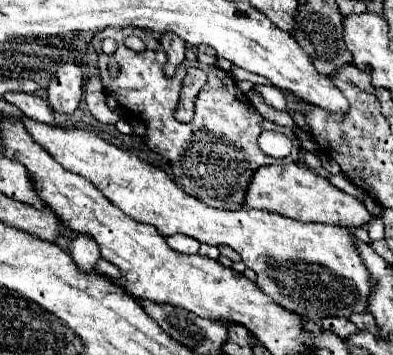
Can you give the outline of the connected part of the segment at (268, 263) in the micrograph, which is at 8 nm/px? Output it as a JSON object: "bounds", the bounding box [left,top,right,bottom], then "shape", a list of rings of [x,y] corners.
{"bounds":[21,118,373,322],"shape":[[[23,118],[21,120],[27,132],[41,144],[65,170],[75,172],[85,176],[89,182],[93,182],[117,208],[121,208],[125,214],[139,222],[153,224],[161,236],[171,236],[171,234],[187,234],[193,236],[199,242],[219,246],[227,244],[233,250],[237,250],[243,258],[243,264],[251,268],[257,274],[257,284],[263,294],[273,298],[279,306],[287,308],[289,312],[297,312],[303,318],[309,318],[313,322],[319,322],[325,316],[345,316],[349,318],[351,312],[363,312],[367,310],[367,296],[373,288],[373,280],[369,280],[369,272],[363,266],[355,240],[351,238],[349,232],[345,232],[339,226],[329,226],[329,224],[313,224],[313,222],[297,222],[293,218],[285,218],[281,214],[273,214],[267,210],[257,210],[257,208],[239,208],[239,210],[221,210],[221,208],[211,208],[203,204],[201,200],[189,196],[183,188],[173,184],[169,174],[161,170],[159,166],[153,166],[139,156],[131,154],[125,148],[119,148],[101,136],[87,132],[87,130],[69,130],[69,128],[59,128],[59,126],[49,126],[37,120]]]}

